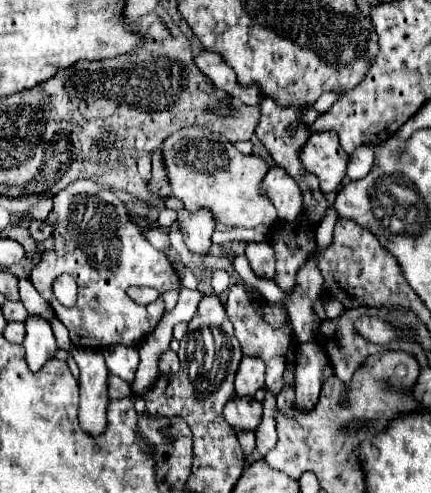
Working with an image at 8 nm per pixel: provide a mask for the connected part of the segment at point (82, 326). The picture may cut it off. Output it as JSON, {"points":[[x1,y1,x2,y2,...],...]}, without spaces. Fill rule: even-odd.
{"points":[[77,180,53,196,53,210,49,212,47,222,53,226,51,234,55,238,55,246,53,246,53,250,43,252,43,258,41,258,39,266,31,272,29,280,33,282,37,292,51,304,55,316,67,326,67,330,71,334,71,342,75,346,83,346,83,348,105,348,111,344,133,346,139,340,143,340,149,332,153,332,151,326,157,326,163,316,161,294,167,290,179,290,181,282,179,282,177,272,173,270,171,262,167,260,165,252,159,252,149,244,149,240,143,236,143,228,129,218,125,204,115,196,115,192,107,186,95,184,93,180],[61,274,69,274,77,282,79,292,77,292,77,302,73,308,55,304,57,300,53,294,53,282],[129,286,151,286,155,290,159,290,159,298,147,306,139,306,127,296]]}

